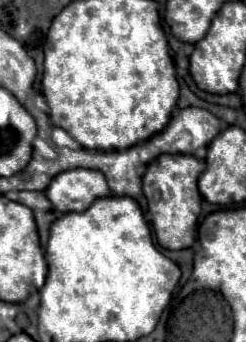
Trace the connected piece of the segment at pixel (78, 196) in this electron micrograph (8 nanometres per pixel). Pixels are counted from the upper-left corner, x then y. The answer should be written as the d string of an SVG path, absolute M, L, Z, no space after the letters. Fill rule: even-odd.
M73 168L57 174L45 194L59 212L83 212L93 200L109 196L111 190L99 170Z

